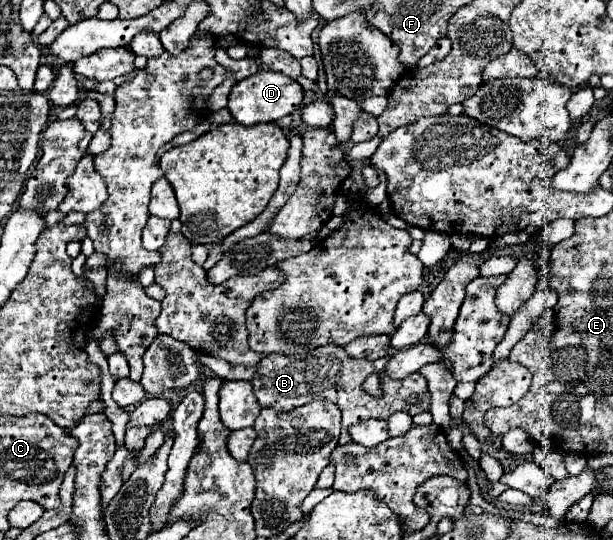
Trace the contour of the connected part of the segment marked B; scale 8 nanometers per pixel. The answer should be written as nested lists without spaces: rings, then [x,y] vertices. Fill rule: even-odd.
[[[320,346],[318,350],[314,350],[310,354],[298,354],[298,356],[268,354],[266,358],[262,358],[258,362],[256,374],[252,378],[252,386],[254,386],[254,394],[260,402],[260,406],[270,406],[270,408],[282,410],[282,412],[292,410],[296,406],[304,406],[312,400],[328,400],[328,402],[338,404],[338,408],[342,412],[340,444],[348,444],[350,442],[348,428],[352,424],[358,424],[368,418],[388,418],[396,410],[404,410],[406,406],[410,406],[410,402],[408,402],[410,396],[420,398],[420,402],[414,404],[414,414],[426,412],[430,406],[430,392],[426,386],[426,378],[420,372],[416,372],[414,378],[412,376],[402,378],[402,380],[386,378],[382,374],[382,370],[384,370],[388,358],[390,356],[384,356],[374,362],[358,360],[358,358],[348,356],[344,352],[344,348],[340,348],[340,346]],[[374,372],[382,374],[382,378],[380,378],[382,396],[370,396],[362,388],[364,380]]]

